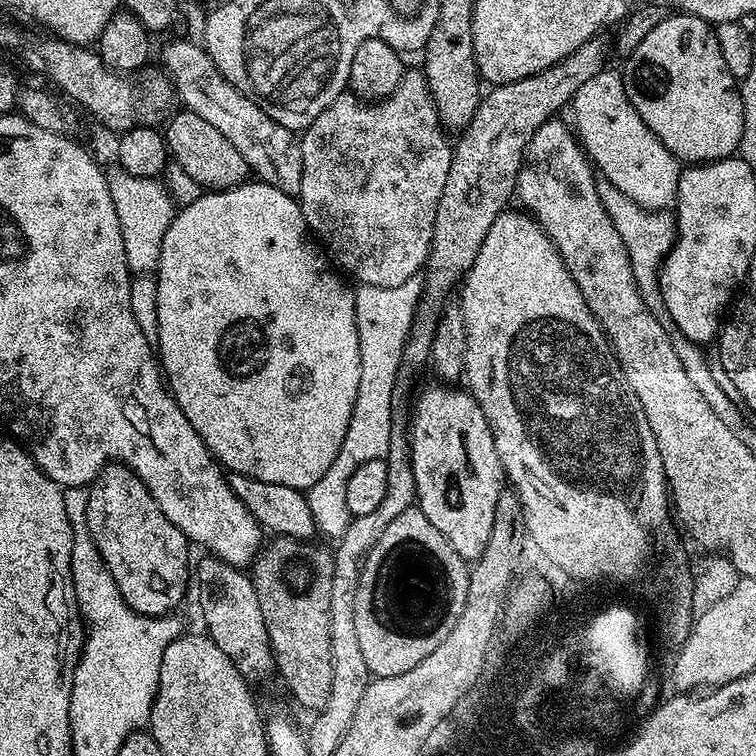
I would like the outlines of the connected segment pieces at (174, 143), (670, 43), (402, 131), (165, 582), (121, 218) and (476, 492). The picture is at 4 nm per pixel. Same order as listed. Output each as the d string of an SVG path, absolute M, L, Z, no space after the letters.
M187 110L173 111L166 127L168 129L163 129L162 135L171 159L204 190L237 188L249 179L250 169L242 154L238 154L238 150L234 150L234 146L230 146L214 126L210 126L210 122L202 122L198 114Z
M668 14L623 61L624 89L642 122L681 162L699 165L731 157L743 136L737 77L730 74L713 25L687 14Z
M405 71L404 77L398 82L398 86L385 100L365 102L359 96L345 94L339 96L332 105L318 118L312 120L309 128L303 129L300 140L302 152L301 190L298 195L300 212L304 216L304 222L313 233L316 232L324 239L326 247L332 251L332 256L356 279L360 284L370 286L402 286L406 278L417 275L425 267L428 252L431 250L431 238L434 234L435 215L438 214L439 199L442 198L443 187L446 186L447 176L450 174L453 141L447 140L445 129L440 123L440 114L436 111L432 95L428 92L428 81L425 80L423 71Z
M115 462L107 464L103 470L96 475L96 479L92 481L87 489L88 505L86 506L85 522L88 525L88 532L92 536L93 544L98 550L98 554L105 562L110 574L113 576L114 582L120 591L125 602L136 611L139 615L144 616L167 616L175 613L175 608L184 600L184 591L188 588L188 580L190 584L190 560L188 564L188 548L190 549L190 541L187 536L182 534L182 530L178 530L178 526L174 526L174 522L170 522L170 518L166 518L166 514L162 514L162 510L158 506L156 499L150 494L150 490L141 480L136 477L135 472L130 468L124 467L122 464Z
M119 166L109 167L106 175L129 269L136 274L155 273L160 266L162 242L166 238L166 230L172 225L172 217L178 211L177 205L159 179L135 176Z
M456 386L440 387L444 388L426 389L417 398L416 409L412 412L412 418L410 416L411 457L416 499L422 514L453 544L454 550L462 556L470 556L476 560L487 546L492 511L498 503L502 483L506 477L503 468L500 467L498 450L494 446L486 414L482 414L472 393L467 390L459 392Z

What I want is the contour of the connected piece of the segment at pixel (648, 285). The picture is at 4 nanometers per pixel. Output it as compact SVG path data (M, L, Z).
M603 178L597 179L596 189L610 222L614 222L614 230L618 230L618 238L622 240L622 246L626 248L640 293L649 302L659 301L661 299L658 287L660 269L668 252L675 245L677 233L675 219L667 211L643 208L638 202L626 198L626 194L622 194L613 184Z

